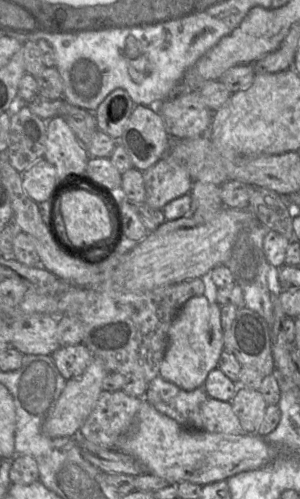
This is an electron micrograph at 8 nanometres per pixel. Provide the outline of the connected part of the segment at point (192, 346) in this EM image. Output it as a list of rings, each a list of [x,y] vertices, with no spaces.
[[[210,286],[210,293],[208,295],[200,295],[190,298],[186,303],[181,307],[179,312],[177,313],[176,317],[172,321],[169,331],[168,331],[168,345],[167,349],[165,351],[164,358],[160,364],[160,376],[165,379],[166,381],[169,381],[179,388],[191,391],[196,388],[202,387],[206,381],[206,378],[209,374],[209,372],[215,368],[218,367],[218,362],[221,356],[222,351],[224,350],[223,347],[223,328],[221,325],[221,306],[214,300],[214,298],[211,295],[211,286]]]

